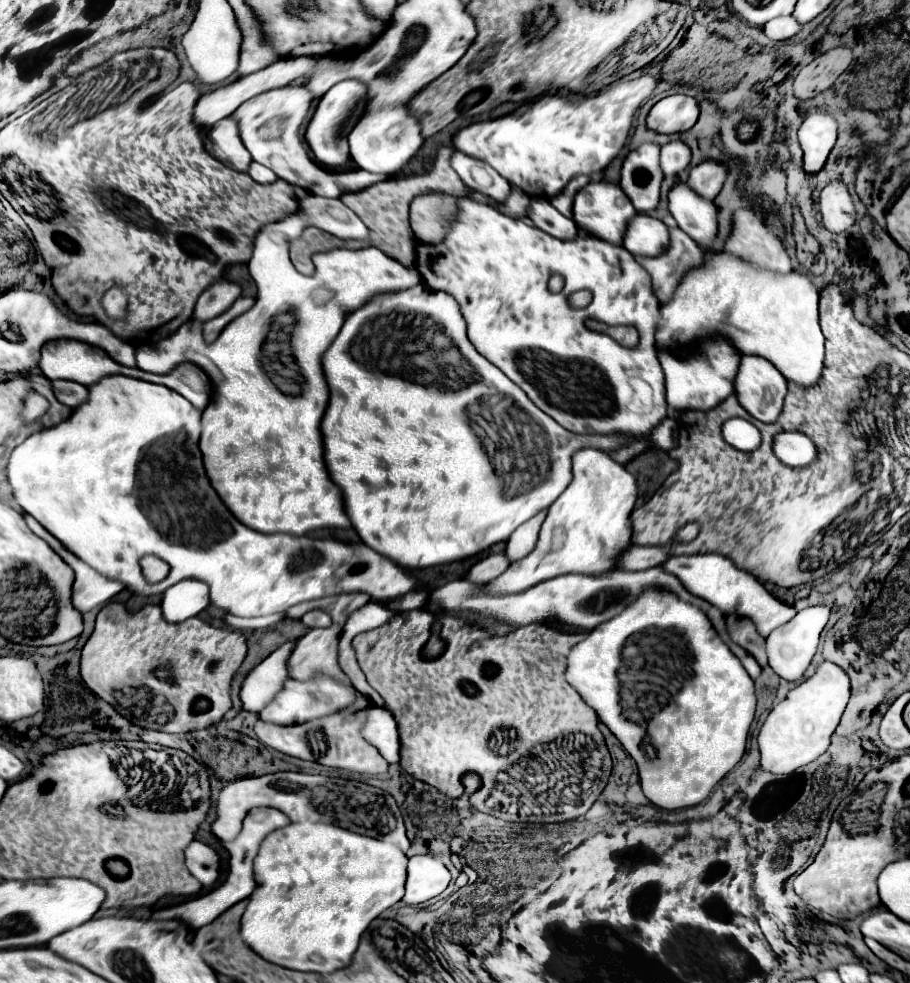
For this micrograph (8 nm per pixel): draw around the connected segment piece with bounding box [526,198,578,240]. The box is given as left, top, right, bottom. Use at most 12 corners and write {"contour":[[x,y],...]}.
{"contour":[[530,198],[528,220],[556,238],[574,238],[578,228],[548,200]]}

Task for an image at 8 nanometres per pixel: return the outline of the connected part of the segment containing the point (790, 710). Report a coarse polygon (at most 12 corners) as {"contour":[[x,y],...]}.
{"contour":[[832,662],[774,704],[760,768],[792,774],[830,746],[850,700]]}

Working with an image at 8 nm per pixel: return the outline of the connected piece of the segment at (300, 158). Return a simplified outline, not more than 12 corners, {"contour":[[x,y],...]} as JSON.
{"contour":[[282,86],[238,106],[252,160],[312,194],[386,180],[366,170],[334,172],[310,158],[300,126],[308,86]]}

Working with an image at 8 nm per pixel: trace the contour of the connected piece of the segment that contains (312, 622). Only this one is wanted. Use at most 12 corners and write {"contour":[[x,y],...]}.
{"contour":[[326,610],[306,612],[302,616],[308,628],[326,628],[332,618]]}

